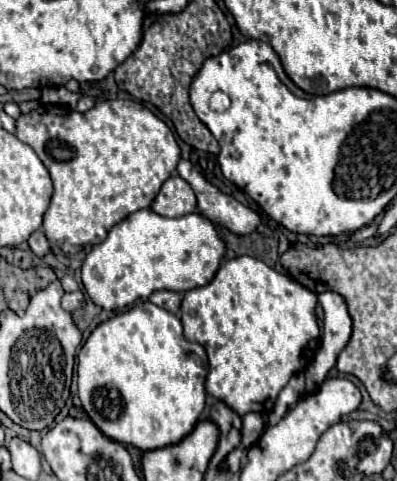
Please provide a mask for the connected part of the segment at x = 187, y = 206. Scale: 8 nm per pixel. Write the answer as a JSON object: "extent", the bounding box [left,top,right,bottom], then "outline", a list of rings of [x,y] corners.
{"extent":[151,175,197,217],"outline":[[[179,175],[169,177],[161,191],[157,193],[151,209],[163,217],[181,217],[187,213],[193,213],[197,207],[197,199],[193,189],[187,181],[183,181]]]}

